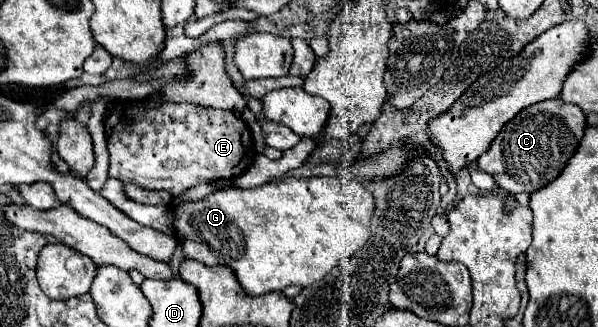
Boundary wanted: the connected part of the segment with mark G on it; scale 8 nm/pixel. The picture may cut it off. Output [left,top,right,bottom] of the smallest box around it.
[174,177,374,295]

